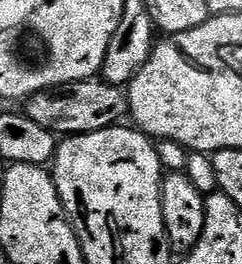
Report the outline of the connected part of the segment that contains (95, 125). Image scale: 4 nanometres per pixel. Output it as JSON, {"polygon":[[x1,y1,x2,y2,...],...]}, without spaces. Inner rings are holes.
{"polygon":[[101,79,75,81,71,85,61,85,58,89,46,89,43,93,28,97,25,102,25,115,33,119,33,123,41,123,45,131,63,137,111,129,120,124,128,113,126,92,120,86,109,85]]}

